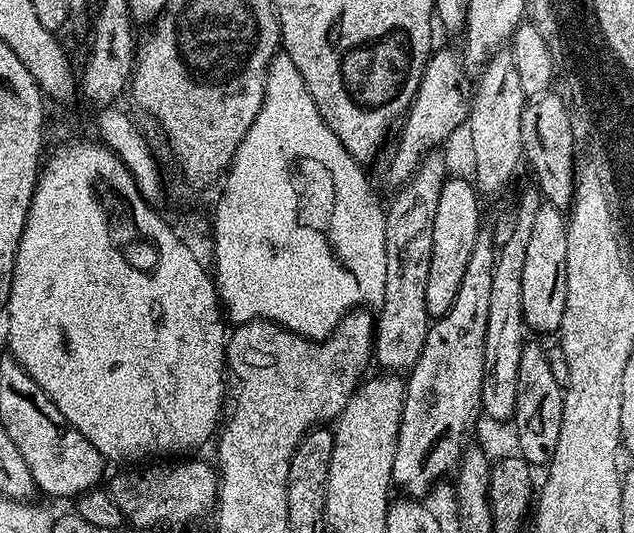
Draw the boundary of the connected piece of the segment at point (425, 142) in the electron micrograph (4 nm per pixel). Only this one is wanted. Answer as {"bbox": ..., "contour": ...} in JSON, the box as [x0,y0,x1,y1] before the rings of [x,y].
{"bbox":[387,49,469,184],"contour":[[[436,49],[427,61],[417,96],[411,101],[411,109],[402,119],[403,131],[395,142],[395,151],[387,162],[387,178],[394,184],[402,184],[418,170],[428,154],[469,118],[469,90],[467,94],[467,66],[455,50]]]}

